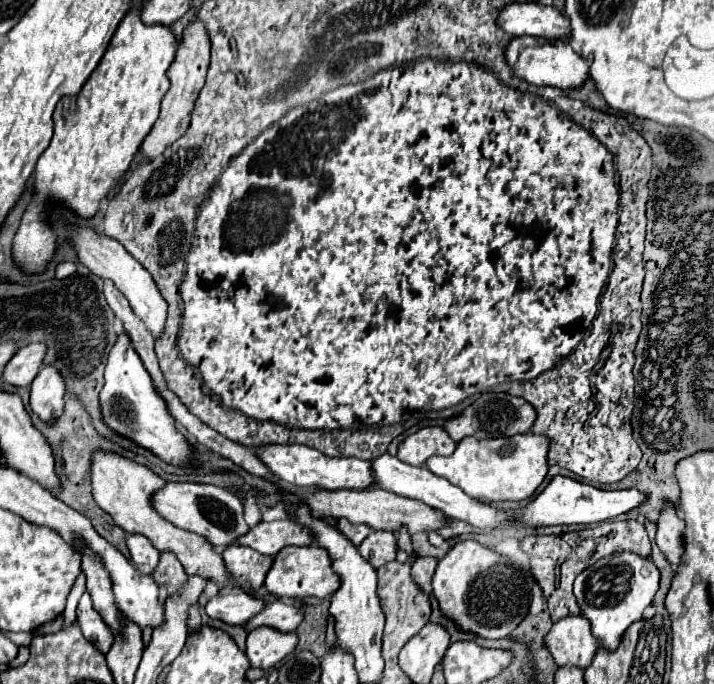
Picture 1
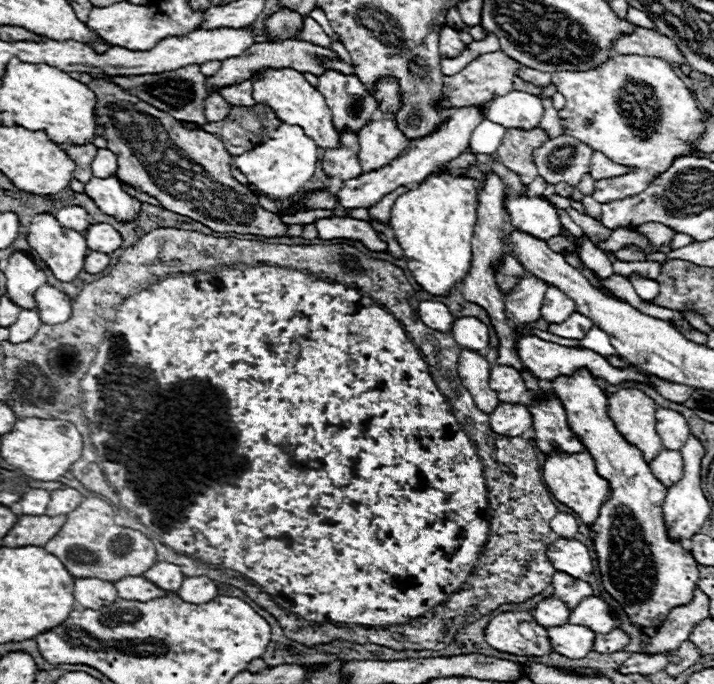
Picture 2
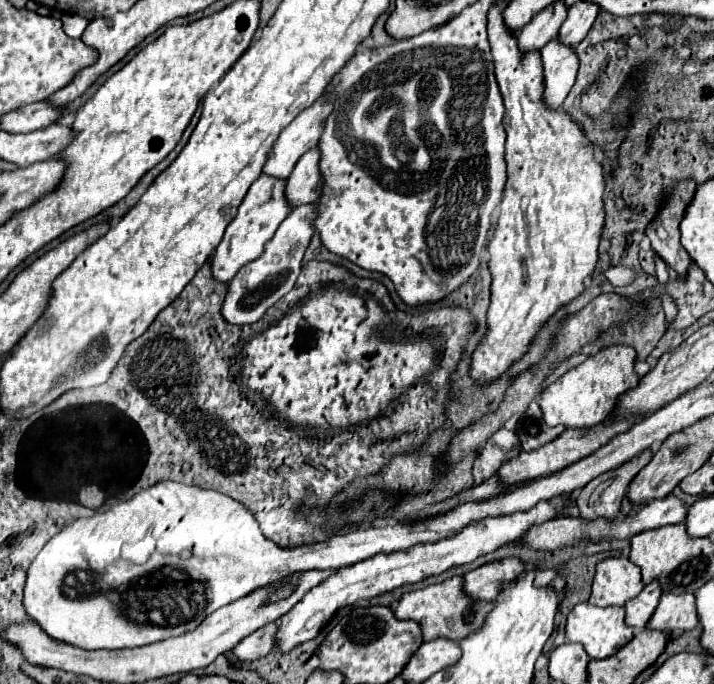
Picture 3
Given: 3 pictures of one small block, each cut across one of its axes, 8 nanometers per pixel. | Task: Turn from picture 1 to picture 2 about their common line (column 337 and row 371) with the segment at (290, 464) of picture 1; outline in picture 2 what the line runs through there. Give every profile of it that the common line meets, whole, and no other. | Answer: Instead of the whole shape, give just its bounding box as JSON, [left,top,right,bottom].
[458,350,500,414]

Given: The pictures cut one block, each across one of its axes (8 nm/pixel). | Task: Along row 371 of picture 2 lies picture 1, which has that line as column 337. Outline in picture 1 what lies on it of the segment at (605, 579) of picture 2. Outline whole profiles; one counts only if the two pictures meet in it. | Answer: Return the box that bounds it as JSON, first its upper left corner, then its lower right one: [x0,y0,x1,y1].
[264,546,340,598]

